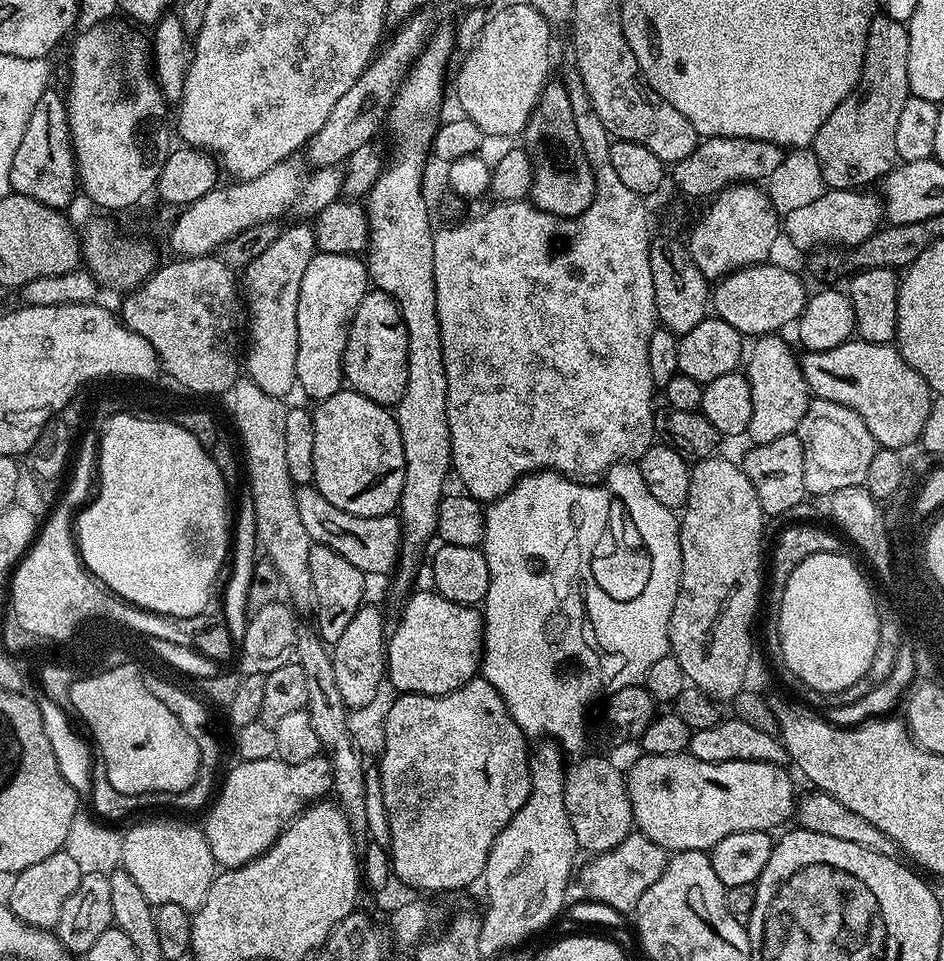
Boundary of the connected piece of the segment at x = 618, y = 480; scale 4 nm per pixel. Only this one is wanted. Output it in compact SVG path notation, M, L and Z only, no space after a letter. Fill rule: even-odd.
M625 462L609 468L607 480L608 485L603 488L600 482L581 482L558 472L531 472L518 480L505 496L491 501L484 513L482 551L486 566L490 566L490 586L482 605L482 679L498 690L502 702L506 702L514 722L523 730L525 737L555 740L568 754L585 751L588 707L595 700L603 701L618 690L639 685L650 666L654 666L658 658L669 655L670 614L680 589L682 550L677 513L662 506L662 502L646 490L646 482L642 482L642 474L635 463ZM621 516L622 520L640 520L644 534L652 528L652 554L656 554L654 568L664 570L666 576L666 606L650 610L650 616L638 616L636 620L608 620L604 594L596 584L592 584L588 564L584 564L586 556L592 556L592 546L602 532L604 520ZM518 552L524 552L526 558L518 558Z

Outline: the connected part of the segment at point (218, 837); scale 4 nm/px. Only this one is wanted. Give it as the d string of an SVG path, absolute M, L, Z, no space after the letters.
M323 754L310 758L307 762L293 764L285 760L277 760L275 755L261 760L241 759L237 763L229 770L224 785L222 785L223 780L219 785L207 809L208 821L203 821L202 824L204 837L208 839L208 845L217 865L225 869L240 868L267 852L269 846L280 837L280 833L287 828L293 818L299 816L308 805L325 799L332 792L332 762Z

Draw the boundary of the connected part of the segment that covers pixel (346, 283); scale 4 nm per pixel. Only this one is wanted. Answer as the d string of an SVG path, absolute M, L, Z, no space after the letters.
M317 251L306 268L298 295L296 383L312 402L341 392L348 325L369 290L368 266L359 255Z

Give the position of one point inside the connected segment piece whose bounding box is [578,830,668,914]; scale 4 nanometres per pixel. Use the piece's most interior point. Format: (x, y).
(618, 877)

